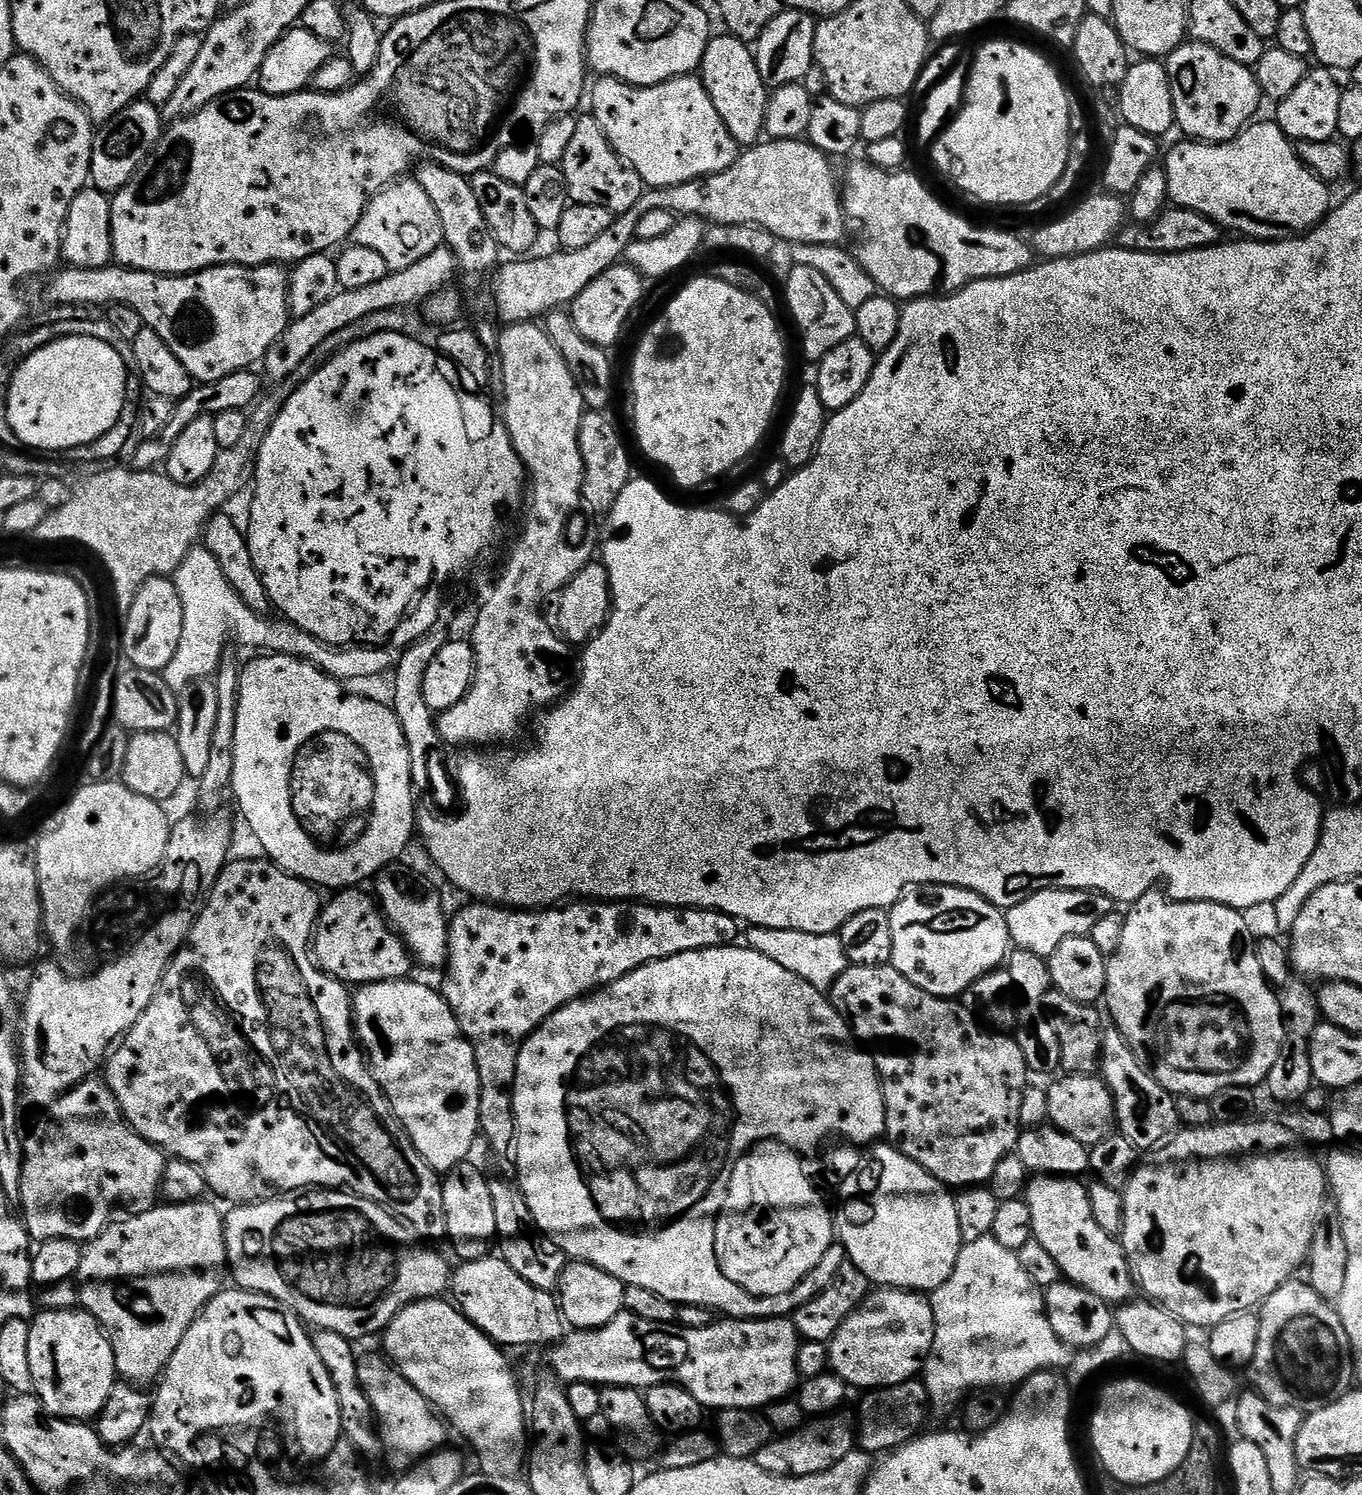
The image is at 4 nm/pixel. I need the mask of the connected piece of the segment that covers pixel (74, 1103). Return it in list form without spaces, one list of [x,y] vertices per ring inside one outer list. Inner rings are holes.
[[[89,1078],[82,1084],[76,1085],[75,1088],[59,1096],[52,1105],[47,1109],[44,1121],[33,1130],[32,1133],[27,1133],[24,1142],[24,1169],[22,1170],[22,1198],[19,1202],[19,1207],[24,1208],[22,1211],[22,1219],[24,1227],[27,1228],[29,1237],[33,1241],[43,1242],[46,1240],[75,1240],[77,1242],[87,1242],[99,1236],[105,1228],[108,1227],[113,1219],[112,1207],[119,1200],[125,1200],[132,1207],[133,1213],[146,1212],[149,1208],[157,1203],[158,1197],[162,1192],[164,1182],[164,1165],[166,1156],[159,1148],[155,1148],[150,1142],[146,1142],[146,1138],[142,1138],[128,1124],[128,1120],[122,1114],[122,1110],[118,1106],[118,1098],[114,1096],[111,1090],[108,1089],[107,1083],[100,1078]]]

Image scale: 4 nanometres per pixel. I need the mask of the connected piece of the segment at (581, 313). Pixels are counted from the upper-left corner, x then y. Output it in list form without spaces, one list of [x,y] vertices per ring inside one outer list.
[[[619,262],[612,268],[599,274],[570,305],[570,315],[574,326],[578,326],[578,334],[586,338],[586,342],[594,342],[594,346],[605,350],[612,347],[620,340],[632,311],[640,304],[644,296],[645,277],[628,267],[627,263]]]

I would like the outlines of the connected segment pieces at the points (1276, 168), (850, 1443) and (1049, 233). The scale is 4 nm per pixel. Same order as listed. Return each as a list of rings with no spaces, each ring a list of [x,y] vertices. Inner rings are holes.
[[[1253,122],[1236,137],[1235,140],[1229,140],[1227,144],[1209,144],[1207,142],[1184,142],[1188,144],[1176,144],[1168,152],[1168,157],[1163,157],[1162,167],[1166,170],[1166,182],[1168,183],[1169,201],[1177,208],[1194,210],[1206,218],[1210,218],[1215,224],[1220,225],[1221,229],[1232,231],[1232,234],[1239,234],[1244,238],[1253,240],[1290,240],[1293,236],[1303,236],[1312,228],[1316,227],[1330,211],[1328,204],[1329,185],[1325,184],[1319,176],[1314,175],[1309,168],[1305,168],[1300,156],[1296,152],[1296,144],[1288,139],[1287,134],[1280,129],[1280,125],[1275,122],[1269,124],[1259,124]]]
[[[848,1410],[832,1413],[831,1416],[822,1416],[805,1423],[803,1428],[790,1433],[789,1436],[777,1435],[762,1450],[758,1450],[755,1462],[762,1466],[762,1470],[771,1476],[789,1476],[790,1478],[806,1478],[814,1474],[822,1474],[846,1454],[857,1451],[858,1448],[858,1420]]]
[[[1111,194],[1088,196],[1073,212],[1044,224],[1033,236],[1030,244],[1035,255],[1048,260],[1065,260],[1068,256],[1084,256],[1088,252],[1099,252],[1117,239],[1126,224],[1126,204],[1121,197]],[[1125,216],[1125,220],[1124,220]]]

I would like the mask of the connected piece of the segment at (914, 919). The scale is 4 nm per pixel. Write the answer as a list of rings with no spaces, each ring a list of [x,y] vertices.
[[[926,884],[917,886],[901,896],[888,912],[890,931],[894,934],[894,954],[891,967],[898,970],[914,986],[926,994],[945,998],[963,997],[964,991],[987,972],[995,972],[1008,959],[1013,947],[1008,929],[1007,915],[986,898],[965,888],[955,888],[945,884]]]

